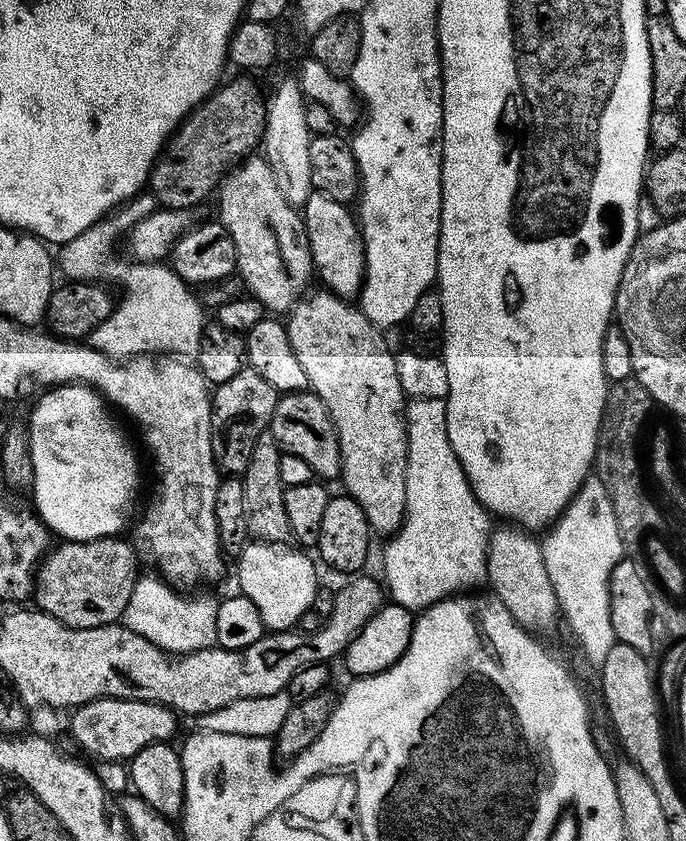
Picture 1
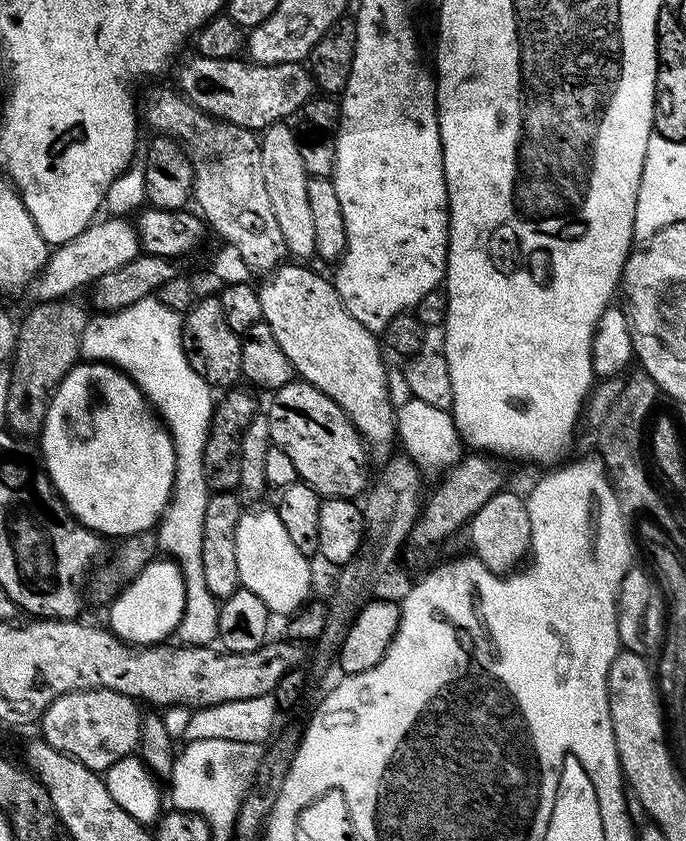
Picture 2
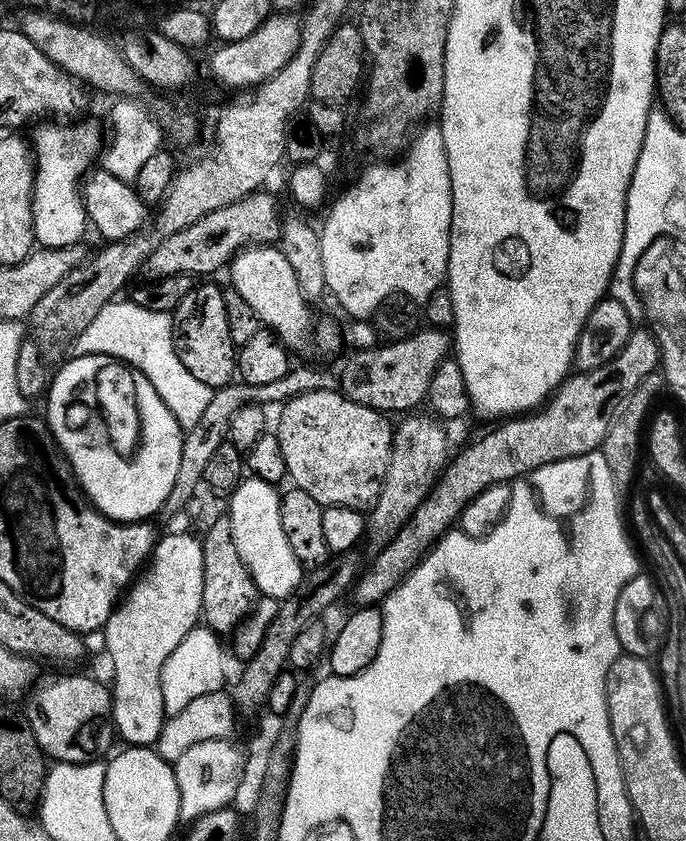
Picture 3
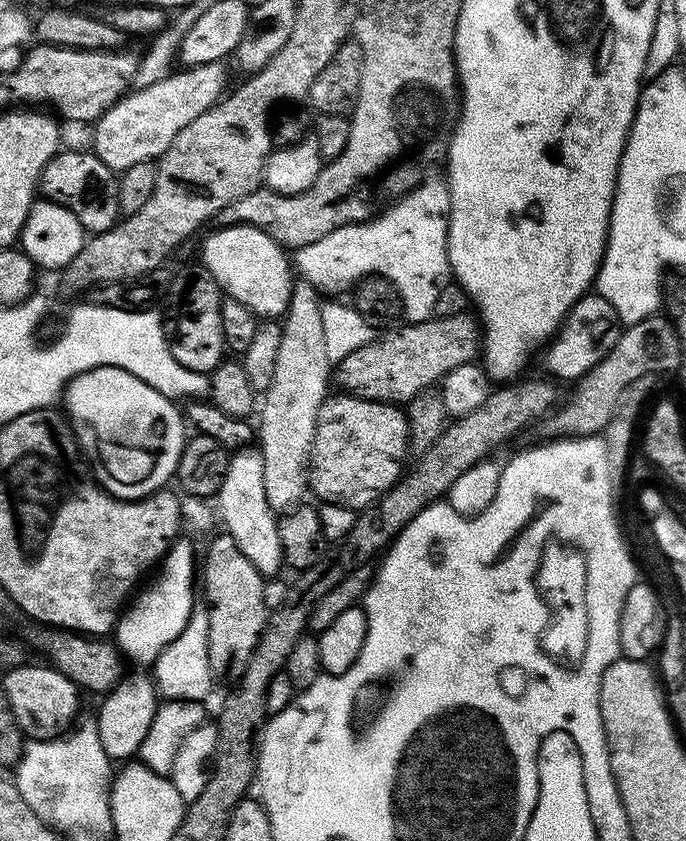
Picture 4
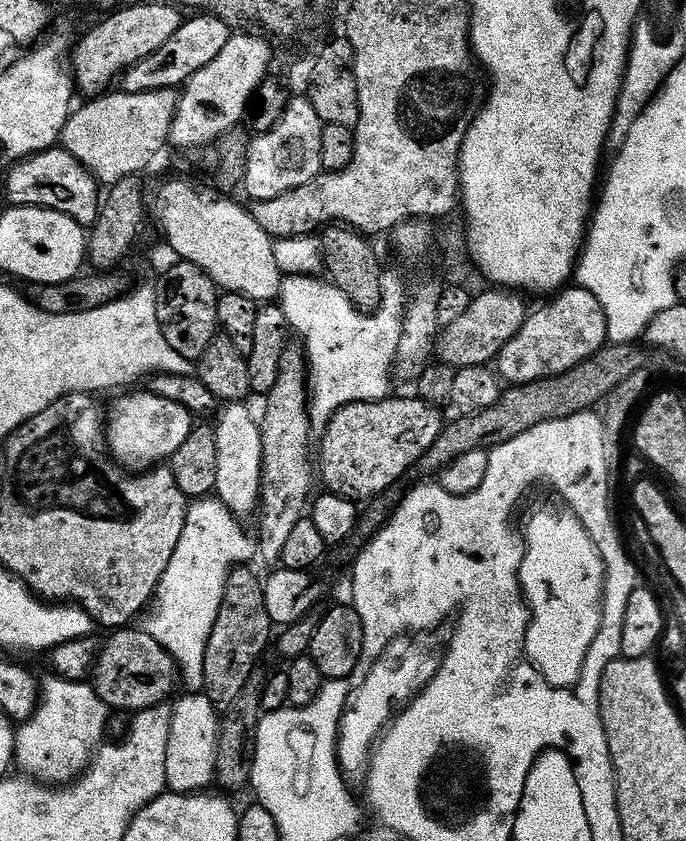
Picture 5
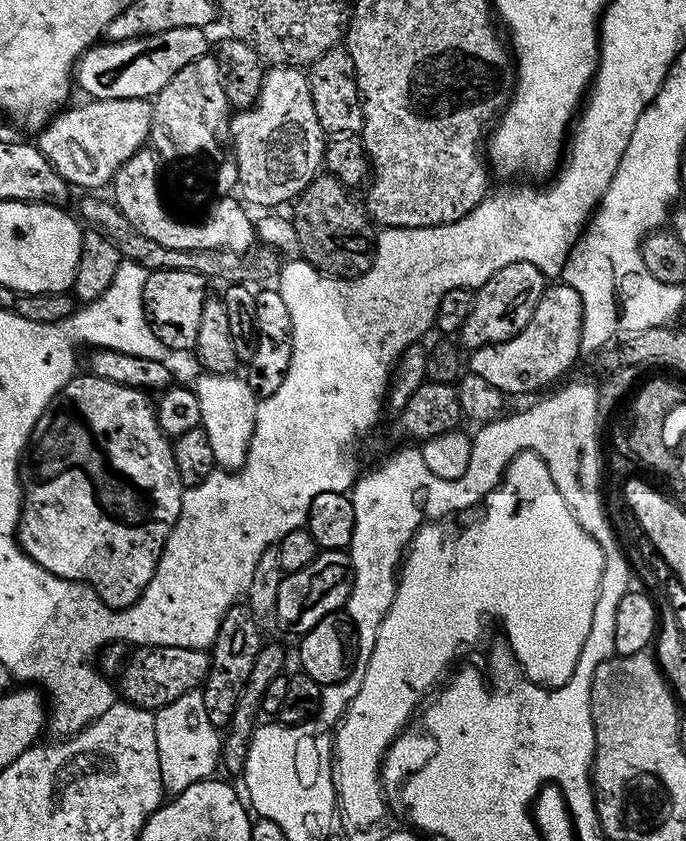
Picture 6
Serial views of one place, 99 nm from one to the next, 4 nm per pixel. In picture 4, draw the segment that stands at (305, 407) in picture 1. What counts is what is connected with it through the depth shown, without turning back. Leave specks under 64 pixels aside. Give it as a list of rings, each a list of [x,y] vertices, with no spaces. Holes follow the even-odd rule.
[[[349,394],[338,395],[329,395],[318,410],[312,455],[308,460],[307,487],[312,496],[317,496],[317,501],[363,510],[390,491],[405,471],[404,459],[410,453],[408,417],[405,409],[395,403],[368,401]]]

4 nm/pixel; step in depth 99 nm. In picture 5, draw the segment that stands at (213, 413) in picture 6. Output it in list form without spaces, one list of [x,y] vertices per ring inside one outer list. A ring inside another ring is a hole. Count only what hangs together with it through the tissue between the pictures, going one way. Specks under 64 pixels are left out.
[[[244,402],[225,403],[214,420],[218,446],[218,474],[214,496],[234,514],[255,513],[260,499],[260,472],[263,466],[262,438],[259,423],[255,419],[252,421],[252,412],[246,405],[247,403]]]

